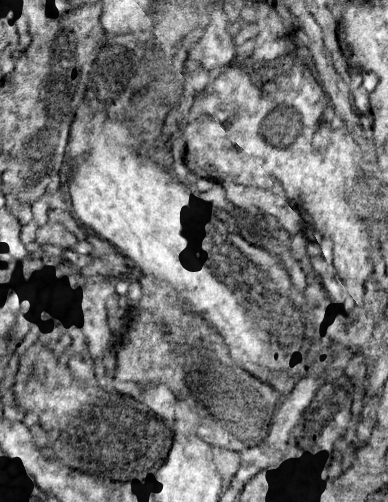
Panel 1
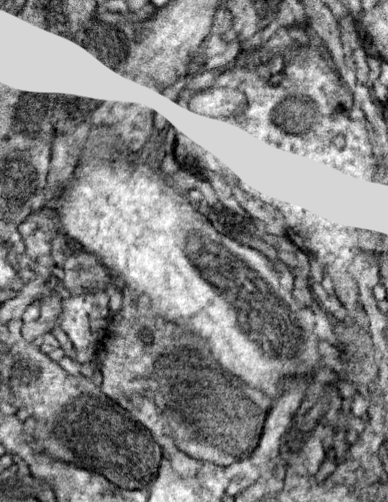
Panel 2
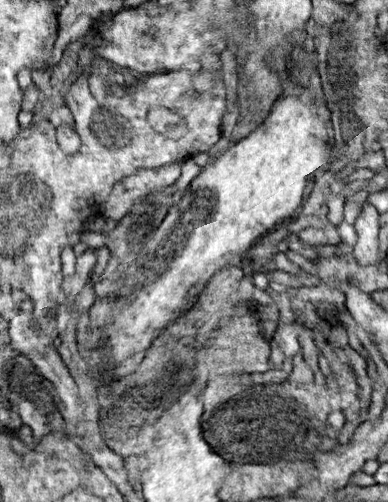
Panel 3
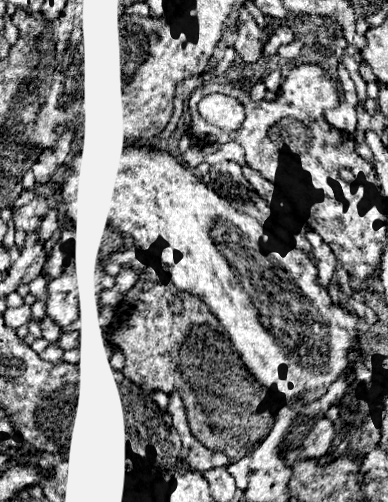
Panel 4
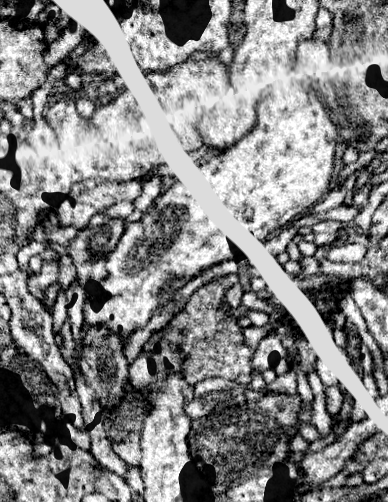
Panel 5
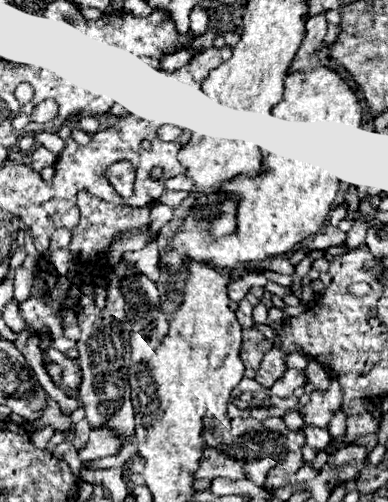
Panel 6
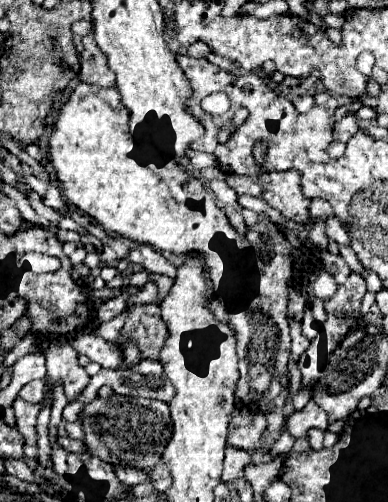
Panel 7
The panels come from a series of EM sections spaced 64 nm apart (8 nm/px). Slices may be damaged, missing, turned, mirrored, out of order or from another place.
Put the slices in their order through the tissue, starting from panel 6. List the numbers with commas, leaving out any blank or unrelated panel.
6, 7, 5, 3, 1, 2, 4

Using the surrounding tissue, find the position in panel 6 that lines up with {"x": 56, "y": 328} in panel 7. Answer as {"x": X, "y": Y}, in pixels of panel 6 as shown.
{"x": 341, "y": 355}

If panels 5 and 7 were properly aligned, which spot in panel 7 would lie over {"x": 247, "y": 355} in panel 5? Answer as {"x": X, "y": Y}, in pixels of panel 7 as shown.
{"x": 115, "y": 346}

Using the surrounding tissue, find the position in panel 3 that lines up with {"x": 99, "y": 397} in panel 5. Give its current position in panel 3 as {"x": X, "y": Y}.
{"x": 97, "y": 395}

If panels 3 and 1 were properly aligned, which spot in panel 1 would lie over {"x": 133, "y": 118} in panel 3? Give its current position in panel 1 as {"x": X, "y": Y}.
{"x": 261, "y": 114}

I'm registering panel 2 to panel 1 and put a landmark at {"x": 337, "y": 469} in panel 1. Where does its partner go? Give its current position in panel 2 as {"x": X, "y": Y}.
{"x": 330, "y": 466}

